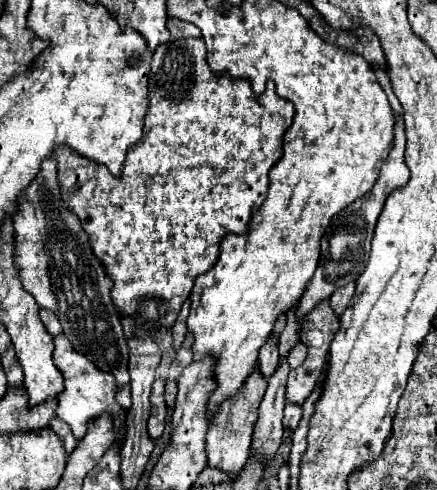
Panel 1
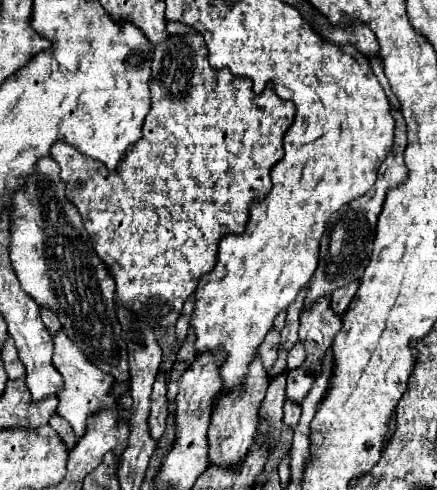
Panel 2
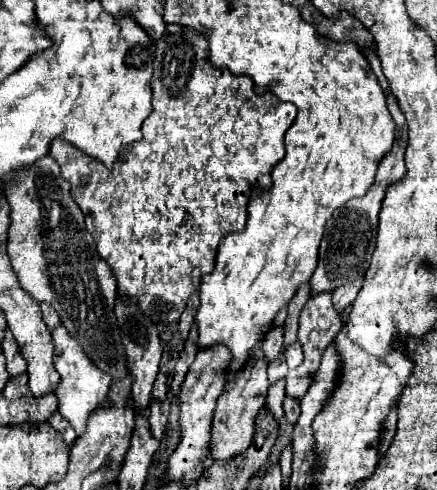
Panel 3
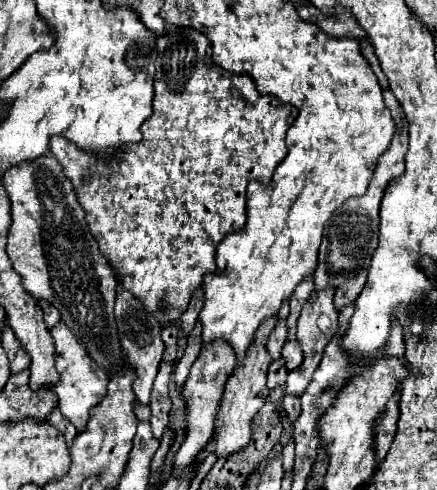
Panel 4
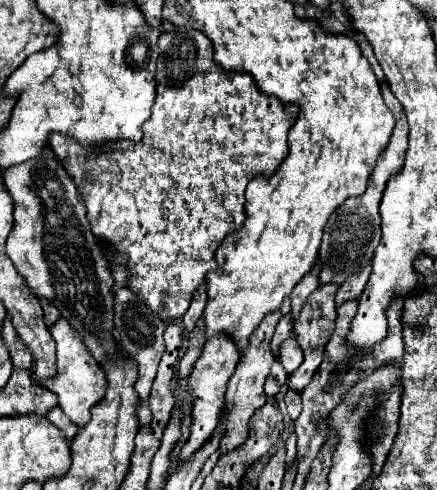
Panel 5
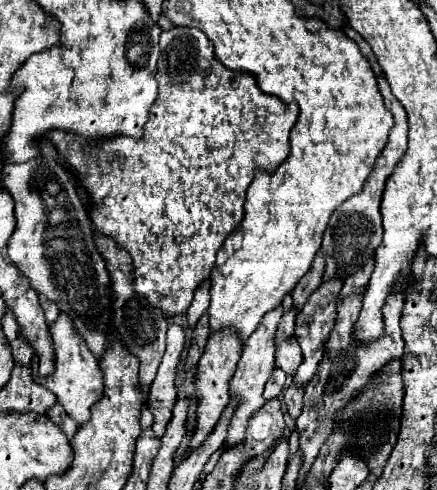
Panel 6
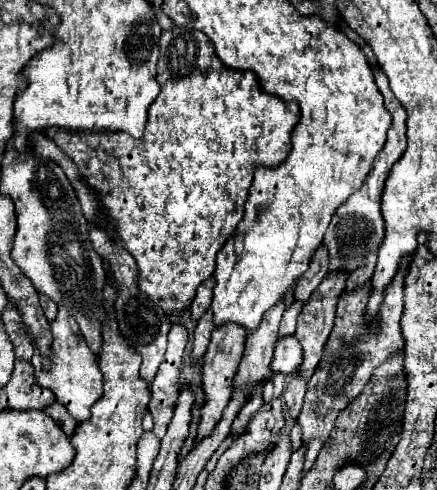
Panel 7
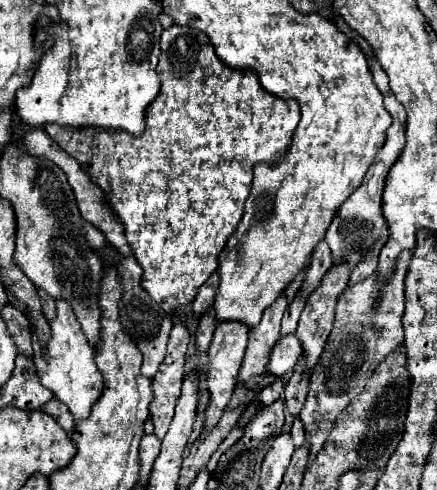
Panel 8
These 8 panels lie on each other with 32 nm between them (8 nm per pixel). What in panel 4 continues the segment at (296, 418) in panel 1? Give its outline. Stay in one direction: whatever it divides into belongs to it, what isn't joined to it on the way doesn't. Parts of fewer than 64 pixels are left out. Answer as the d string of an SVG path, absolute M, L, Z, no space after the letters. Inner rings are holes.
M284 394L282 404L284 404L284 410L286 410L286 414L288 414L290 422L294 422L294 420L300 416L300 396Z

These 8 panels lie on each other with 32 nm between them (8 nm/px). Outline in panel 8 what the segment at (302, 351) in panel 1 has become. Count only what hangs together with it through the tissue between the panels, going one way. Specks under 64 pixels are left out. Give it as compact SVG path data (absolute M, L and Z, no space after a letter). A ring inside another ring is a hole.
M296 334L282 336L270 350L270 360L266 370L276 376L292 372L292 368L296 366L296 360L300 358L300 352L302 352L302 344Z

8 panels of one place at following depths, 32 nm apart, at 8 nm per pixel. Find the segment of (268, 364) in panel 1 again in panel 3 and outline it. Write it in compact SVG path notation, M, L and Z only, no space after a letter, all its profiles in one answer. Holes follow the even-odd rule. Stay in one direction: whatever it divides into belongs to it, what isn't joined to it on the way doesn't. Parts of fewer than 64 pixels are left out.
M276 326L268 332L268 336L264 340L264 352L266 352L268 362L272 362L280 356L282 346L284 346L284 326Z

